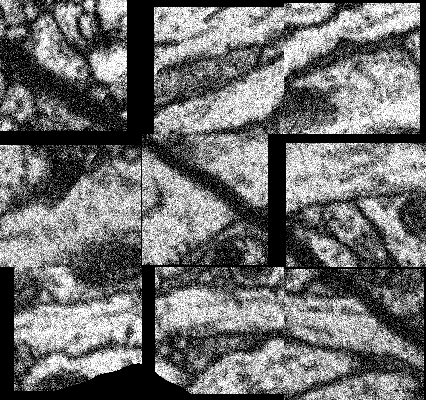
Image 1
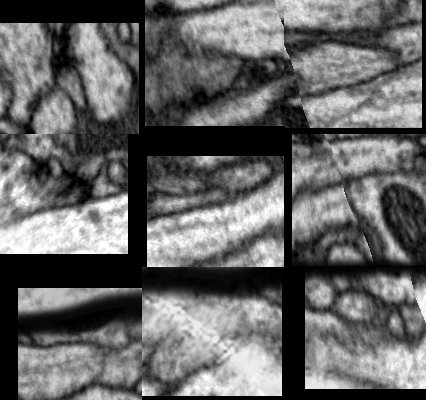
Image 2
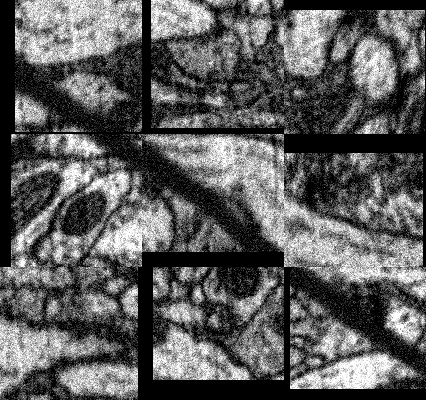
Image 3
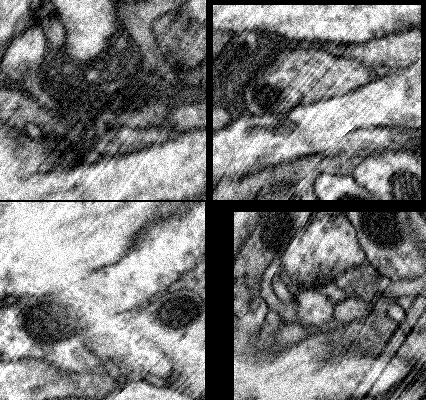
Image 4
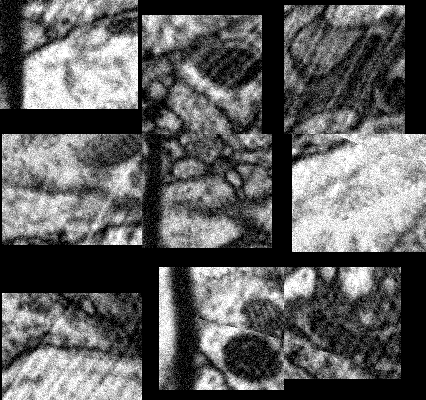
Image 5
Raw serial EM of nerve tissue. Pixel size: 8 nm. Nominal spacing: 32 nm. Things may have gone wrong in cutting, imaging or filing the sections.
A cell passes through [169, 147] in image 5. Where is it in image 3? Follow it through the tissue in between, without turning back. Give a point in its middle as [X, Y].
[114, 286]

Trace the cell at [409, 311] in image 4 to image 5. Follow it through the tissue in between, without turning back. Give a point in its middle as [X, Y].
[259, 186]

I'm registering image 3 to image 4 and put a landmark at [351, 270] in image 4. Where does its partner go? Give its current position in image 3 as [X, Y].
[111, 263]

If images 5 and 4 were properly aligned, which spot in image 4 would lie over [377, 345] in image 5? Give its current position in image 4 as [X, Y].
[102, 98]

